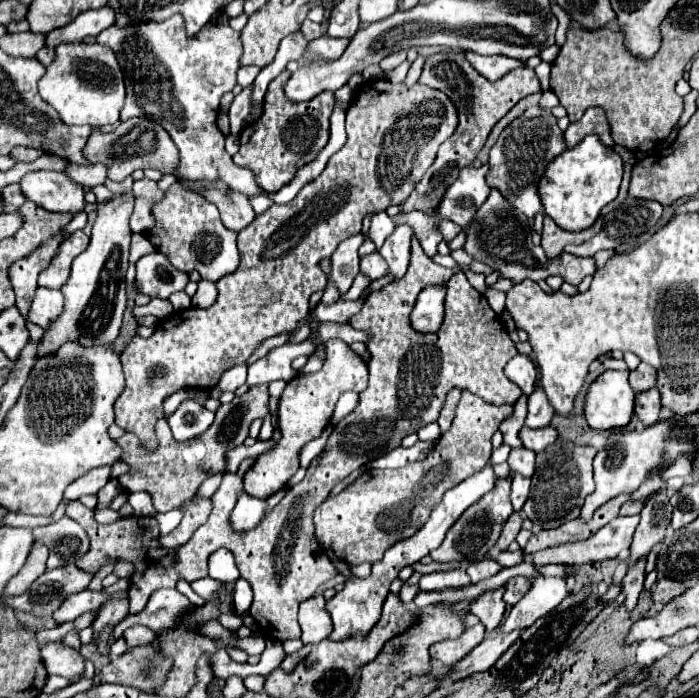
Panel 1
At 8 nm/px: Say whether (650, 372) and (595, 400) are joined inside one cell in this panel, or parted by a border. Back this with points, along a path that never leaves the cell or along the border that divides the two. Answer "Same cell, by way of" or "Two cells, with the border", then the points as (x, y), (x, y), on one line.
Two cells, with the border (630, 370), (629, 382), (632, 386), (632, 389), (634, 389), (634, 391), (637, 394)

